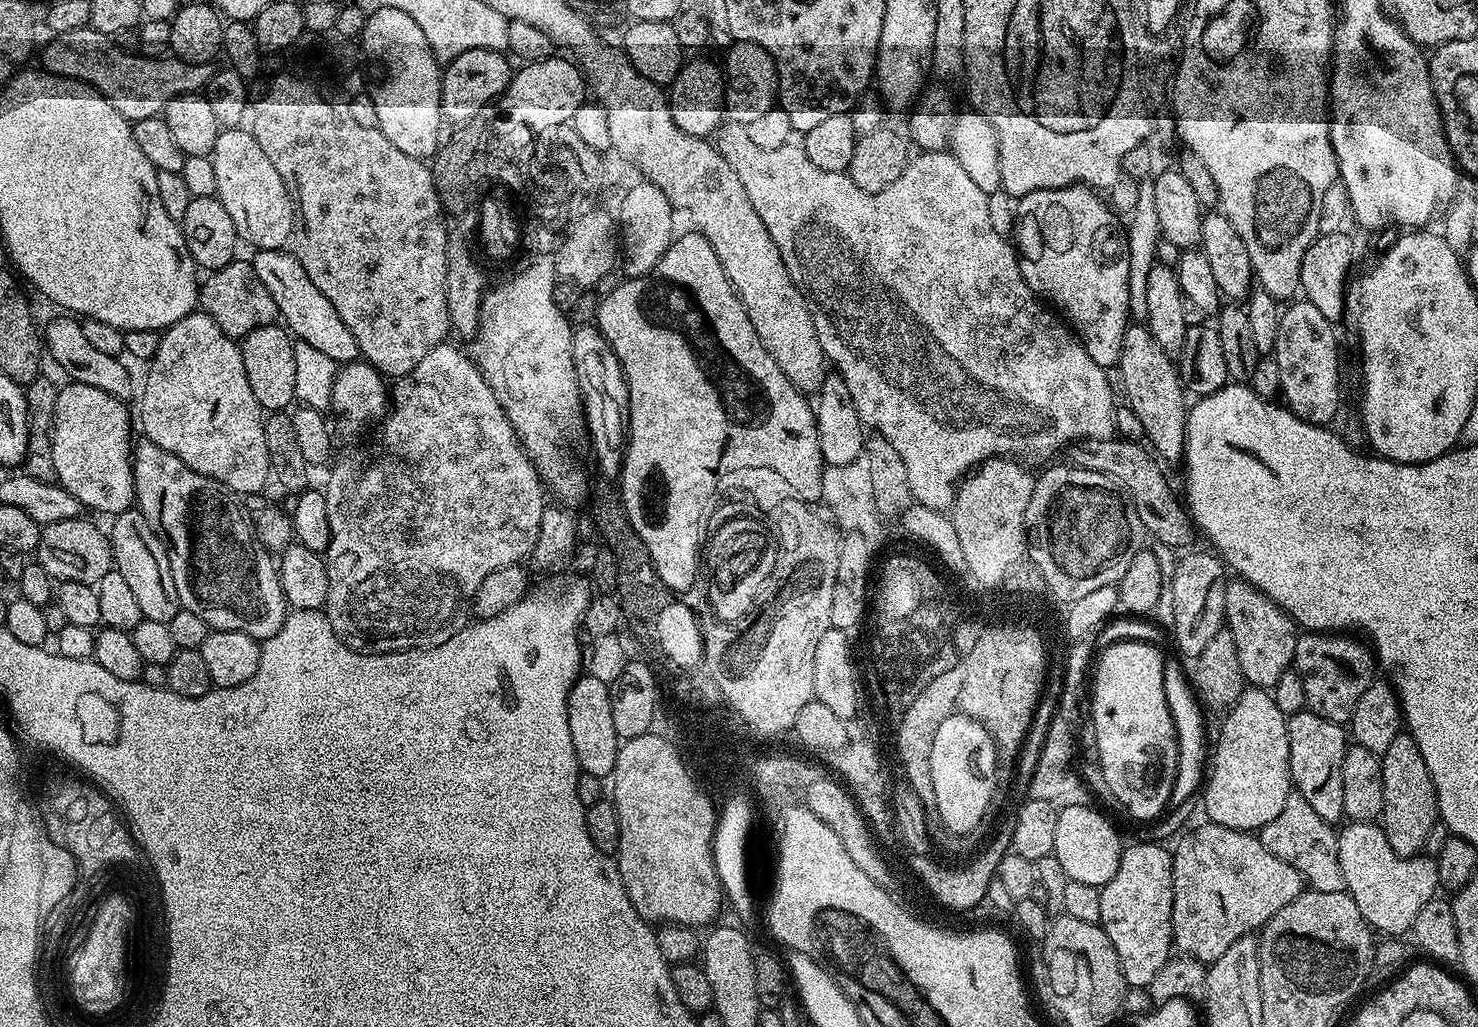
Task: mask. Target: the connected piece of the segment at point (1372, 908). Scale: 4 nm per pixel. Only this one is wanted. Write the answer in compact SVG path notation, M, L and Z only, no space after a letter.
M1348 822L1339 829L1338 858L1345 889L1358 910L1362 910L1362 918L1377 933L1385 932L1382 934L1388 938L1411 933L1418 910L1437 895L1440 872L1435 859L1427 860L1426 856L1409 858L1394 854L1383 827L1376 822Z

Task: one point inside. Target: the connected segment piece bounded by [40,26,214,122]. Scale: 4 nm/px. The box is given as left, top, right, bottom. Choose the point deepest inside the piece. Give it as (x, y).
(138, 87)

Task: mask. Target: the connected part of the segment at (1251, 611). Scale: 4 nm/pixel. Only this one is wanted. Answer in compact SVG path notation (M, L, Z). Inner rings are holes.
M1239 578L1225 583L1226 610L1224 623L1226 631L1234 638L1234 650L1238 650L1238 666L1242 666L1245 681L1253 688L1271 690L1278 678L1293 667L1296 659L1297 625L1267 596L1251 588Z

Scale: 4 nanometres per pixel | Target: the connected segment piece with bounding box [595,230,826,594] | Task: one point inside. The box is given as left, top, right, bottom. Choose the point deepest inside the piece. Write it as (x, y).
(704, 395)

